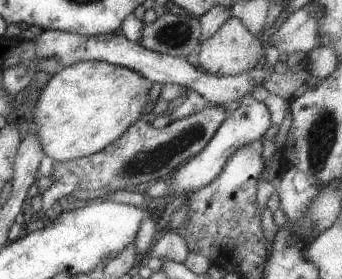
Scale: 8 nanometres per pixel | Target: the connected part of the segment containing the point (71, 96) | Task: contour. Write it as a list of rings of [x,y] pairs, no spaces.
[[[80,61],[62,67],[61,70],[45,84],[41,96],[33,108],[33,121],[36,127],[43,155],[55,161],[71,161],[96,154],[115,140],[118,140],[133,122],[139,118],[147,118],[142,111],[150,100],[148,80],[137,75],[133,70],[114,66],[100,61]]]

